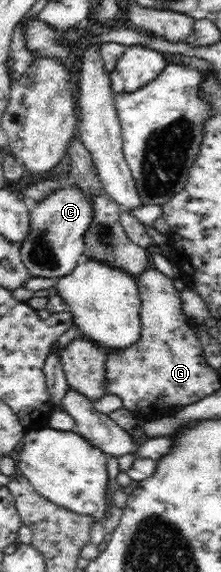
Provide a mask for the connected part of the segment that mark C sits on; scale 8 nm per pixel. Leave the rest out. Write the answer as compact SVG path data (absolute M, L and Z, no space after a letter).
M71 181L71 186L53 189L29 211L27 237L19 246L23 263L32 277L53 279L69 275L84 258L84 235L94 220L95 196Z

